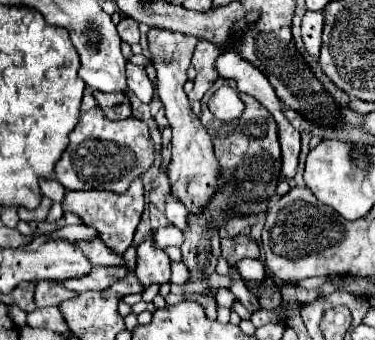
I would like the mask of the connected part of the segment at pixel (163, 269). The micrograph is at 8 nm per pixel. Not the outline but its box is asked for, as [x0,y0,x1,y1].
[136,237,170,287]

